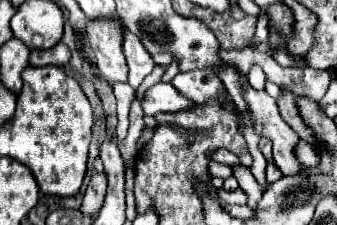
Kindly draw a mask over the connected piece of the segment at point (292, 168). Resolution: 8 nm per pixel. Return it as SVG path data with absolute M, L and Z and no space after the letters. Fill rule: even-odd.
M243 84L243 98L251 116L255 134L273 142L273 156L277 168L287 174L299 174L303 166L297 162L295 144L299 136L283 122L275 100L265 90L255 90L249 84Z

